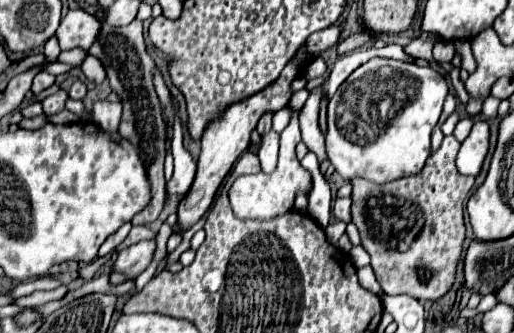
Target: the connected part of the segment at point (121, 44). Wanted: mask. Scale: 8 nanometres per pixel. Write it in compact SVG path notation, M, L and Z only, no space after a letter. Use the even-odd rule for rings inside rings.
M134 19L126 27L110 27L102 23L102 31L94 45L88 49L90 55L98 57L108 73L108 81L112 91L122 99L124 113L120 123L120 135L124 139L130 139L134 147L140 153L140 159L146 167L146 175L150 181L150 203L132 219L132 225L144 225L154 221L164 205L166 199L166 181L164 181L164 157L166 157L166 121L162 117L160 97L154 89L154 61L146 53L144 37L142 37L142 21Z

